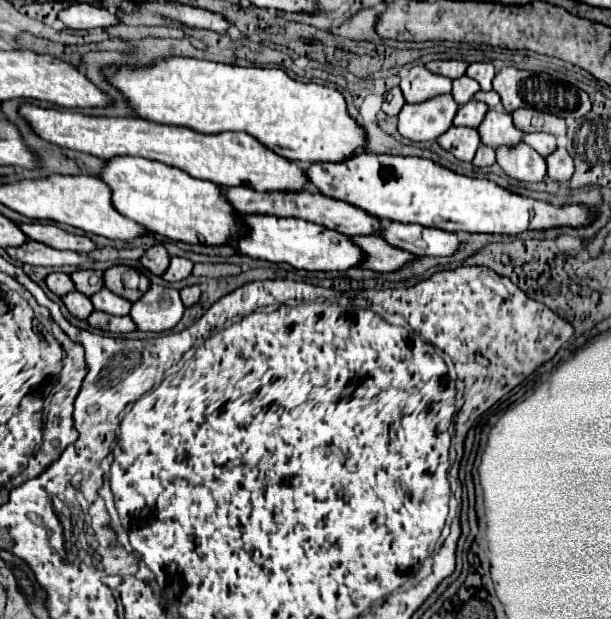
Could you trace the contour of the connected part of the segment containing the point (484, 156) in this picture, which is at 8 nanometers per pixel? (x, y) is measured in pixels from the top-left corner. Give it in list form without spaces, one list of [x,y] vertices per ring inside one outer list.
[[[480,145],[478,151],[476,151],[476,157],[474,157],[474,165],[478,165],[478,167],[488,167],[488,165],[492,165],[494,161],[496,161],[494,149],[488,147],[488,145]]]

